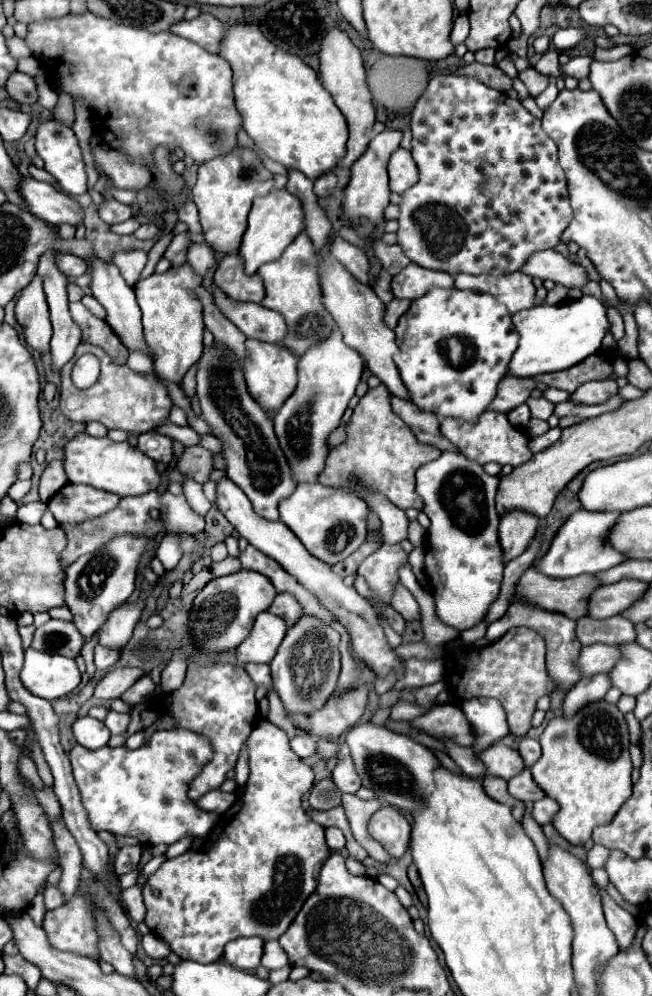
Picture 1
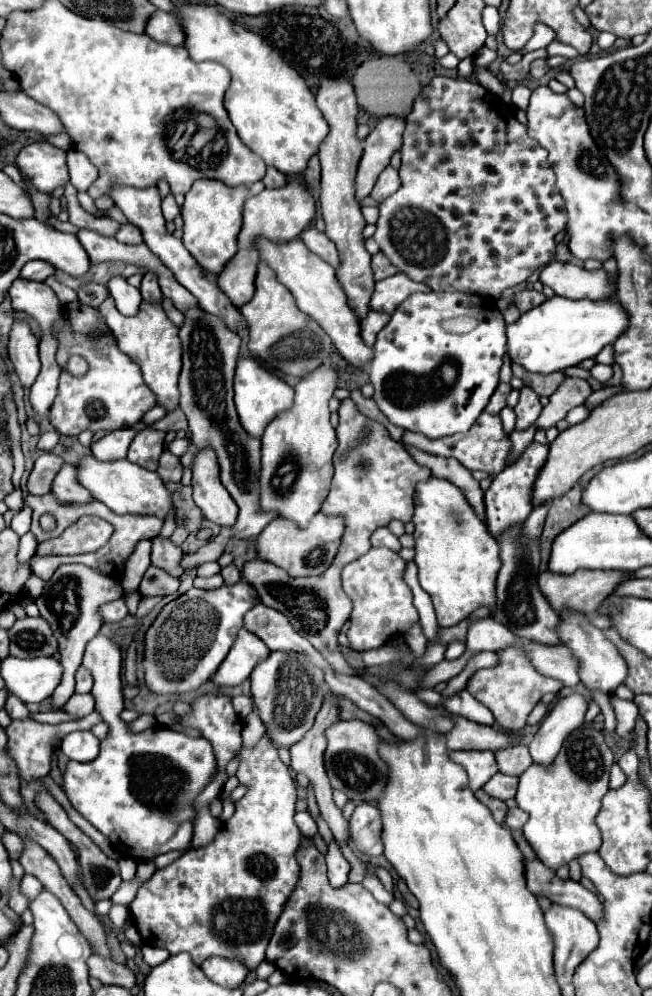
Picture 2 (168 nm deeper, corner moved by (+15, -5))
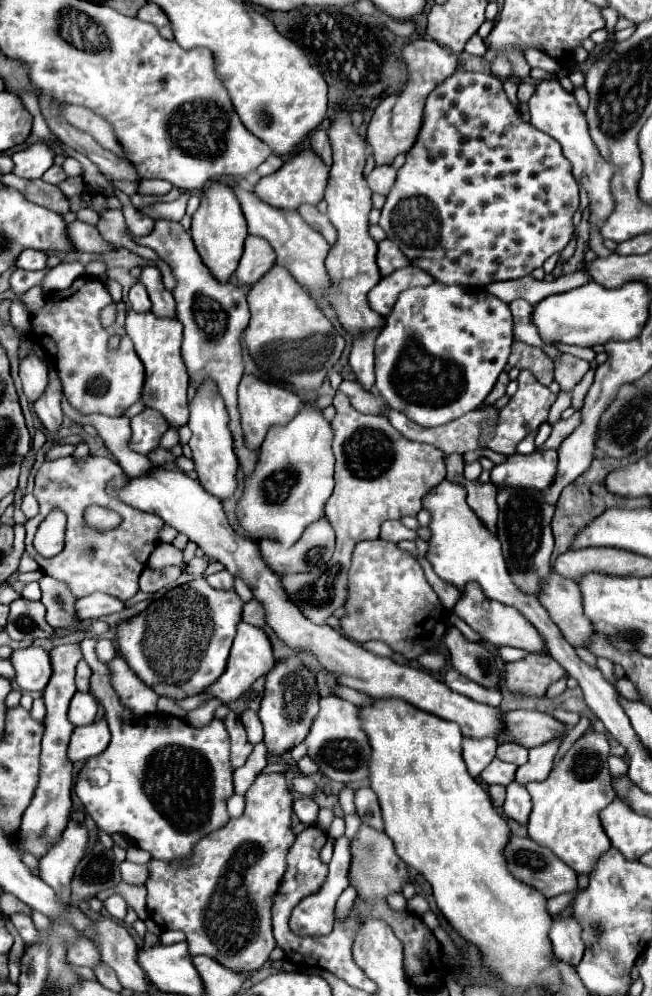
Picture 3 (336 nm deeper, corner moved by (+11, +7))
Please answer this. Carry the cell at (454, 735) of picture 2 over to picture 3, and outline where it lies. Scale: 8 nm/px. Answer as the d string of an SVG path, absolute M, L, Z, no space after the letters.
M513 710L503 716L505 716L505 730L509 738L527 748L541 746L551 740L559 740L567 734L567 726L545 712Z

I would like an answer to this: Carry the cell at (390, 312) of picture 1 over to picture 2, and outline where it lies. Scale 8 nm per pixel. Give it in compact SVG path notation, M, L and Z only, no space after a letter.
M369 310L369 314L361 320L361 338L365 340L365 344L367 346L373 346L375 344L375 338L377 338L377 334L379 334L379 330L389 322L389 314L385 314L385 312L379 312L379 310Z

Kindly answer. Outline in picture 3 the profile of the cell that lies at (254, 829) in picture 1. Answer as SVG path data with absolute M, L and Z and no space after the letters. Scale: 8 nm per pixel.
M259 774L253 786L247 790L245 800L247 806L243 816L233 818L225 828L205 836L195 846L193 858L189 858L187 866L149 860L149 878L145 882L145 888L147 912L161 930L185 932L189 952L193 956L211 956L221 966L249 976L269 960L269 954L275 948L275 938L271 932L271 904L273 894L277 892L277 886L285 874L285 854L289 852L295 834L291 832L293 796L283 774Z

